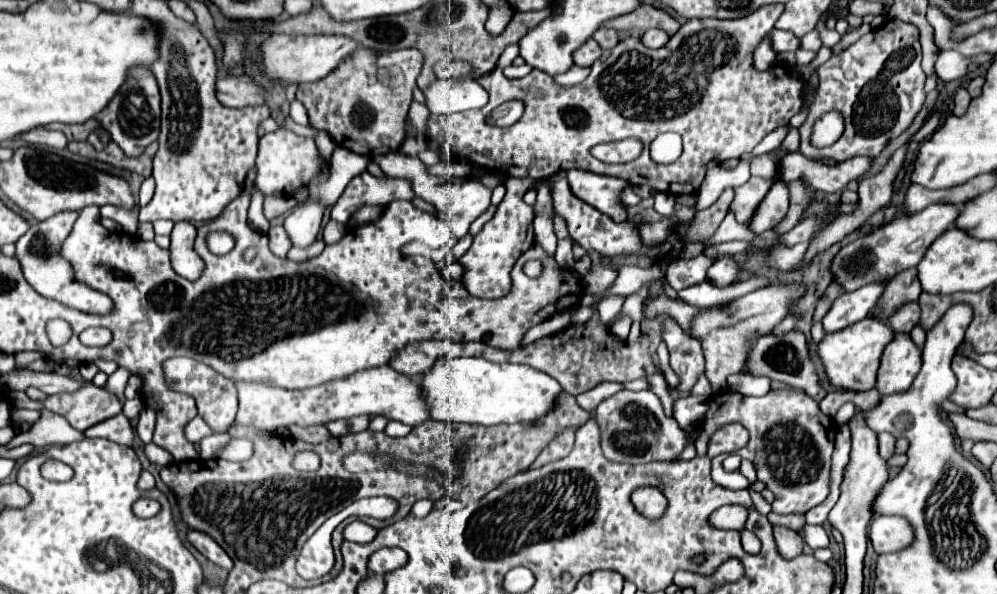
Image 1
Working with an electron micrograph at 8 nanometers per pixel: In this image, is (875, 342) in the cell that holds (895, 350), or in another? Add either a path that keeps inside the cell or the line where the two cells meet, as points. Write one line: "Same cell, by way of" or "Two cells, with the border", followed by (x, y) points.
Two cells, with the border (875, 387), (877, 370), (879, 369), (881, 354), (883, 353), (885, 346), (887, 346), (887, 344), (889, 344), (889, 342), (893, 339), (894, 332)

